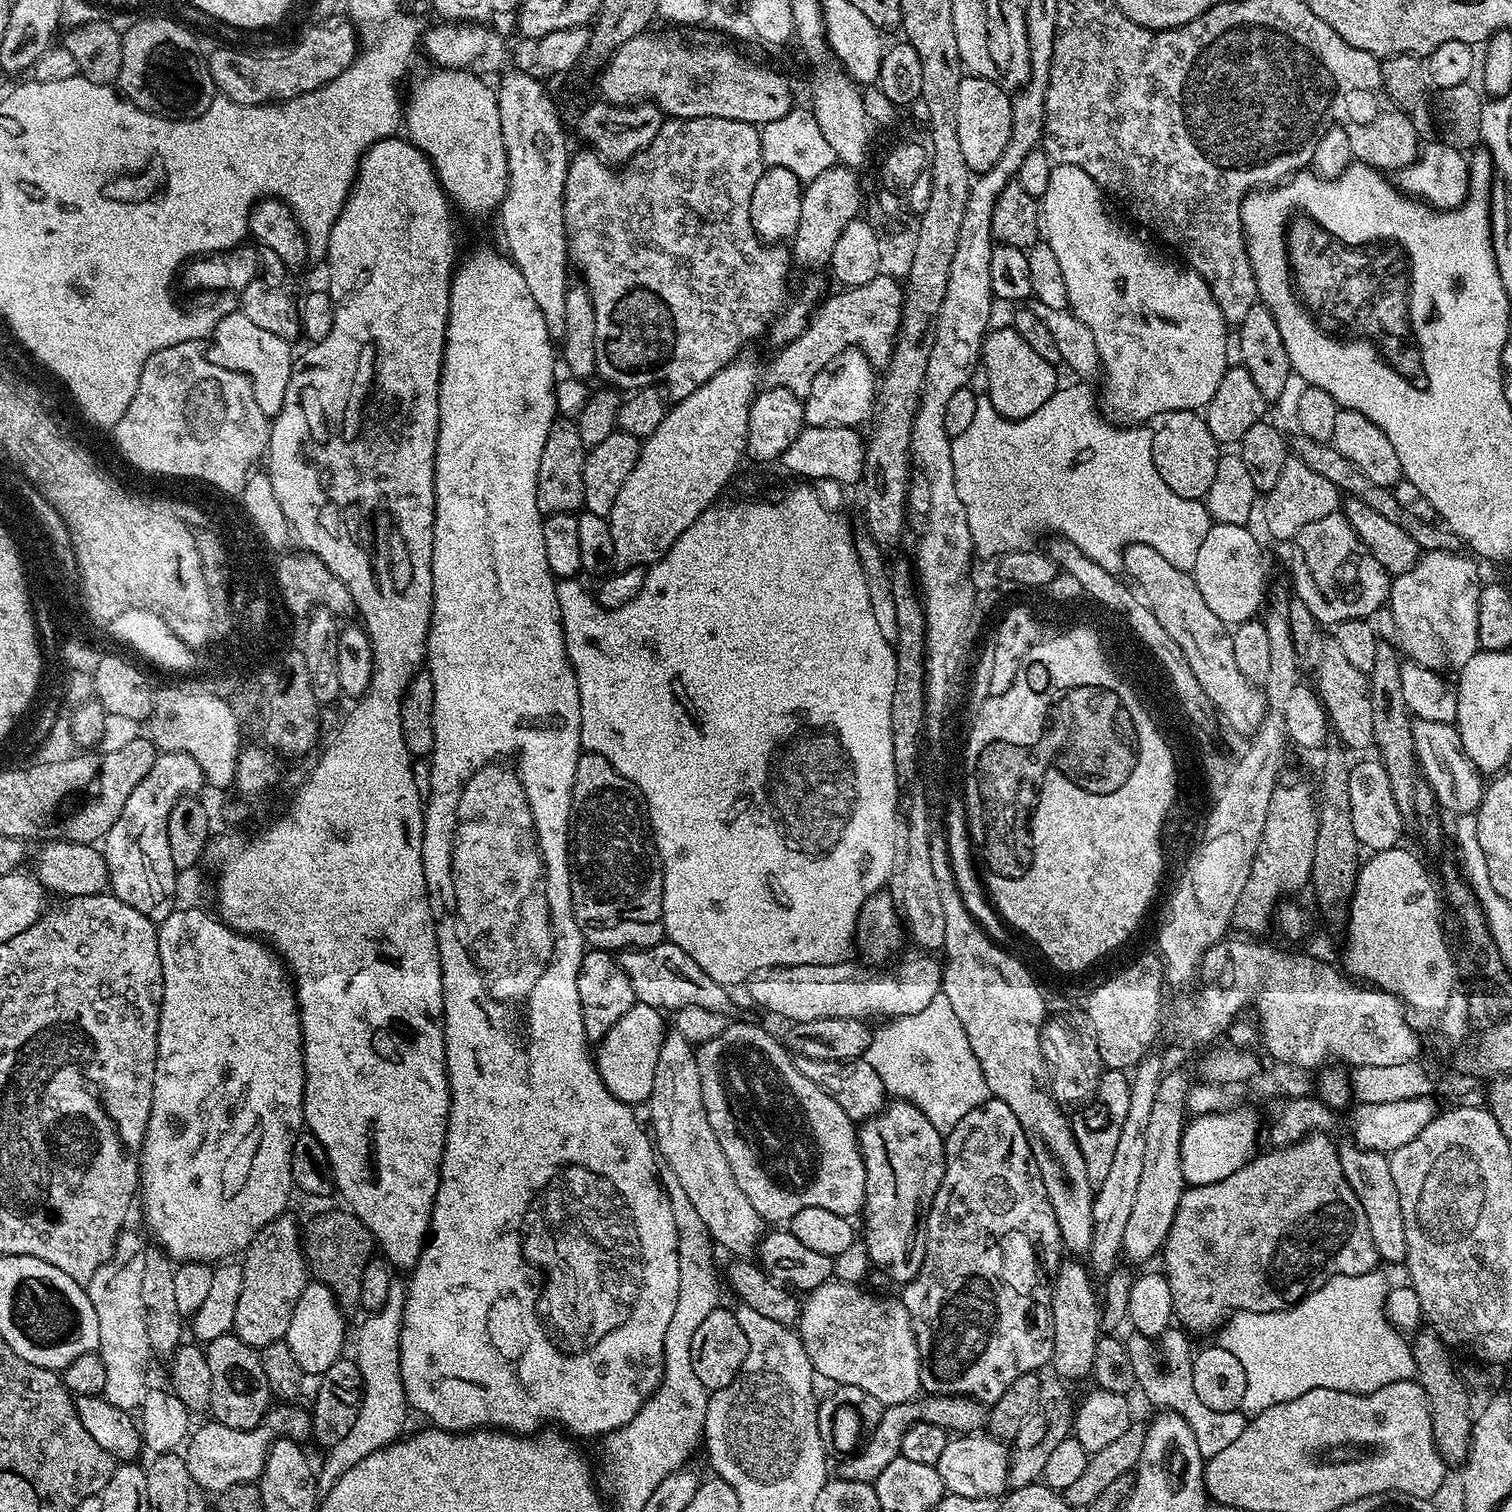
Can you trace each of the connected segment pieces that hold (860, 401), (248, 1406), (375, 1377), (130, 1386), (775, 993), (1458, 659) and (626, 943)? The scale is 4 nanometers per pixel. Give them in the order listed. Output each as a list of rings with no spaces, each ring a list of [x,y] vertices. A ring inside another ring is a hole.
[[[848,348],[836,357],[827,371],[819,372],[812,383],[812,395],[803,397],[804,422],[810,427],[856,428],[871,417],[876,403],[878,376],[859,348]]]
[[[234,1334],[207,1341],[206,1353],[211,1373],[210,1415],[215,1423],[238,1430],[250,1430],[264,1423],[269,1411],[270,1393],[262,1374],[260,1353]]]
[[[393,1286],[390,1298],[380,1307],[379,1312],[363,1317],[364,1325],[356,1336],[356,1353],[354,1353],[364,1383],[362,1402],[358,1418],[354,1418],[354,1426],[350,1426],[346,1438],[342,1438],[338,1446],[327,1449],[325,1456],[328,1457],[325,1458],[321,1468],[319,1465],[318,1488],[321,1493],[331,1490],[334,1482],[338,1482],[338,1478],[342,1478],[342,1474],[346,1474],[350,1466],[358,1466],[358,1462],[374,1454],[374,1450],[387,1448],[405,1431],[404,1419],[410,1416],[400,1373],[400,1322],[404,1318],[405,1295],[403,1287]]]
[[[113,1255],[101,1266],[86,1287],[90,1306],[94,1306],[94,1314],[98,1314],[98,1351],[102,1366],[106,1366],[106,1386],[102,1395],[110,1406],[132,1412],[141,1407],[146,1391],[144,1375],[148,1372],[148,1356],[153,1355],[153,1350],[150,1338],[146,1338],[146,1314],[142,1306],[143,1255],[120,1255]]]
[[[920,954],[918,958],[912,958],[902,963],[894,972],[867,972],[864,968],[859,968],[856,964],[846,964],[847,962],[837,962],[835,964],[799,964],[798,966],[790,966],[789,968],[763,968],[758,970],[746,981],[748,987],[748,996],[760,1008],[765,1008],[768,1012],[773,1012],[776,1016],[785,1016],[788,1022],[808,1023],[814,1022],[816,1019],[856,1019],[867,1021],[868,1016],[884,1016],[880,1018],[895,1018],[897,1016],[906,1016],[917,1014],[923,1008],[926,1008],[932,1001],[932,998],[941,991],[943,985],[943,963],[932,954]]]
[[[1425,551],[1412,570],[1397,575],[1390,584],[1390,609],[1404,643],[1403,651],[1408,651],[1407,659],[1439,674],[1448,674],[1451,668],[1464,668],[1478,650],[1478,602],[1482,579],[1476,569],[1477,561],[1471,555],[1462,555],[1459,551]]]
[[[593,752],[583,753],[578,762],[578,770],[574,770],[574,786],[572,787],[572,819],[570,821],[570,867],[572,870],[572,913],[584,935],[585,945],[596,950],[627,950],[630,948],[649,948],[665,939],[664,915],[662,914],[662,870],[660,857],[656,854],[656,846],[652,843],[649,829],[646,827],[646,816],[642,804],[637,799],[636,786],[630,783],[605,756]]]

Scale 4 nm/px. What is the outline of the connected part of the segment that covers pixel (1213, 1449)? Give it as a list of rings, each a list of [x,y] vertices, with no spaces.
[[[1172,1328],[1164,1332],[1162,1341],[1164,1341],[1164,1354],[1166,1356],[1167,1370],[1163,1371],[1159,1366],[1150,1360],[1148,1354],[1149,1339],[1142,1335],[1135,1335],[1134,1339],[1129,1339],[1128,1352],[1131,1354],[1131,1362],[1134,1367],[1137,1387],[1142,1390],[1147,1400],[1156,1405],[1154,1407],[1173,1411],[1188,1420],[1191,1429],[1194,1430],[1196,1441],[1198,1442],[1199,1452],[1205,1458],[1211,1458],[1218,1454],[1220,1450],[1234,1442],[1238,1431],[1238,1423],[1241,1413],[1239,1411],[1216,1411],[1211,1410],[1210,1406],[1203,1404],[1199,1395],[1195,1393],[1193,1368],[1192,1368],[1192,1350],[1189,1350],[1186,1342],[1187,1335],[1178,1328]]]

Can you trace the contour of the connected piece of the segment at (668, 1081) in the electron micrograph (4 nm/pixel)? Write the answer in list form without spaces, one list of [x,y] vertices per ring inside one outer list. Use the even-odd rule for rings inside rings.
[[[674,1030],[665,1035],[662,1050],[658,1050],[658,1066],[654,1066],[654,1086],[646,1101],[647,1108],[649,1114],[652,1115],[650,1132],[654,1137],[654,1147],[666,1158],[671,1169],[678,1174],[678,1179],[683,1189],[686,1190],[687,1197],[698,1210],[698,1215],[708,1227],[713,1241],[719,1247],[721,1244],[726,1251],[732,1252],[728,1254],[733,1257],[751,1257],[757,1251],[762,1239],[762,1233],[766,1228],[765,1221],[758,1214],[758,1210],[754,1210],[754,1206],[750,1206],[750,1198],[746,1198],[746,1194],[742,1194],[738,1182],[734,1182],[730,1162],[726,1162],[726,1154],[722,1154],[722,1146],[718,1142],[714,1130],[710,1130],[710,1122],[706,1118],[706,1106],[702,1106],[702,1084],[698,1078],[694,1045],[686,1042],[686,1038],[682,1038],[682,1034],[678,1034]]]

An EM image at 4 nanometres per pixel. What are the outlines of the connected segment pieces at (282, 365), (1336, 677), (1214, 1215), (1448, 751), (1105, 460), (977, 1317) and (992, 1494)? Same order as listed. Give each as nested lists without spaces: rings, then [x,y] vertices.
[[[239,310],[232,312],[229,316],[222,317],[215,321],[210,337],[210,343],[207,345],[206,355],[214,366],[222,366],[226,370],[241,372],[252,384],[254,390],[254,402],[258,402],[258,407],[262,409],[262,414],[269,418],[274,418],[282,410],[282,402],[286,398],[286,386],[290,386],[290,374],[292,373],[292,362],[294,359],[293,345],[287,340],[278,338],[278,334],[270,334],[270,330],[262,330],[246,318],[246,314]]]
[[[1335,638],[1320,648],[1320,688],[1318,695],[1324,703],[1331,727],[1340,735],[1339,743],[1352,748],[1372,748],[1374,741],[1374,710],[1371,709],[1372,693],[1369,689],[1369,677],[1359,672],[1342,654],[1342,646],[1338,646]]]
[[[1317,1130],[1305,1136],[1304,1139],[1297,1140],[1295,1144],[1272,1151],[1276,1152],[1268,1152],[1265,1156],[1257,1155],[1249,1160],[1242,1170],[1230,1174],[1230,1178],[1222,1178],[1222,1182],[1194,1184],[1185,1187],[1181,1194],[1172,1228],[1169,1230],[1168,1239],[1164,1241],[1162,1249],[1162,1259],[1164,1258],[1162,1272],[1169,1282],[1175,1319],[1177,1321],[1180,1319],[1179,1327],[1185,1333],[1208,1332],[1216,1327],[1219,1329],[1229,1317],[1237,1312],[1284,1312],[1300,1303],[1308,1293],[1316,1291],[1326,1282],[1333,1280],[1335,1276],[1362,1276],[1367,1272],[1377,1271],[1381,1263],[1374,1238],[1370,1236],[1370,1222],[1366,1220],[1366,1210],[1362,1208],[1358,1194],[1354,1192],[1350,1182],[1345,1178],[1344,1170],[1340,1165],[1338,1144],[1335,1144],[1328,1134]]]
[[[1413,719],[1411,721],[1413,734],[1413,750],[1416,752],[1416,762],[1425,781],[1431,785],[1436,799],[1441,807],[1453,815],[1475,813],[1484,797],[1486,787],[1483,775],[1472,765],[1470,758],[1464,752],[1460,735],[1455,723],[1446,721],[1426,721]]]
[[[1076,382],[1069,388],[1057,387],[1056,393],[1048,399],[1034,414],[1030,414],[1025,420],[1007,420],[1004,416],[994,410],[992,403],[986,398],[978,399],[978,410],[974,414],[970,426],[962,434],[958,434],[952,442],[952,461],[954,462],[954,478],[958,486],[958,498],[962,506],[966,506],[966,518],[970,522],[970,534],[972,535],[972,547],[975,555],[993,556],[999,558],[1005,556],[1007,552],[1022,552],[1036,540],[1043,532],[1054,532],[1057,537],[1064,537],[1074,546],[1082,550],[1087,558],[1093,559],[1106,571],[1119,573],[1124,566],[1124,549],[1129,544],[1145,544],[1154,546],[1158,554],[1174,566],[1191,570],[1198,562],[1198,550],[1202,550],[1202,542],[1206,538],[1210,527],[1210,517],[1208,509],[1200,500],[1187,500],[1179,497],[1166,486],[1166,482],[1159,476],[1155,468],[1155,460],[1152,457],[1152,435],[1153,429],[1148,426],[1117,426],[1109,422],[1098,411],[1098,400],[1092,397],[1092,392],[1087,388],[1087,383]]]
[[[989,1098],[977,1108],[971,1109],[952,1132],[947,1133],[944,1142],[944,1177],[936,1191],[932,1208],[928,1212],[928,1229],[926,1230],[926,1254],[922,1262],[922,1270],[908,1284],[903,1285],[902,1303],[912,1319],[912,1329],[916,1335],[916,1345],[920,1355],[920,1387],[925,1393],[941,1396],[971,1396],[985,1406],[992,1405],[1002,1394],[1006,1394],[1006,1386],[1027,1372],[1039,1373],[1043,1364],[1052,1359],[1052,1284],[1050,1272],[1044,1269],[1049,1260],[1052,1266],[1059,1265],[1062,1260],[1062,1245],[1058,1218],[1054,1218],[1054,1206],[1050,1206],[1050,1198],[1046,1194],[1046,1186],[1042,1186],[1040,1167],[1032,1156],[1032,1147],[1028,1136],[1022,1130],[1018,1118],[1014,1118],[1014,1110],[1006,1106],[1006,1102]]]
[[[960,1434],[949,1439],[935,1469],[951,1495],[971,1500],[986,1500],[999,1497],[1009,1487],[1009,1455],[1009,1445],[1003,1439],[991,1434]]]

